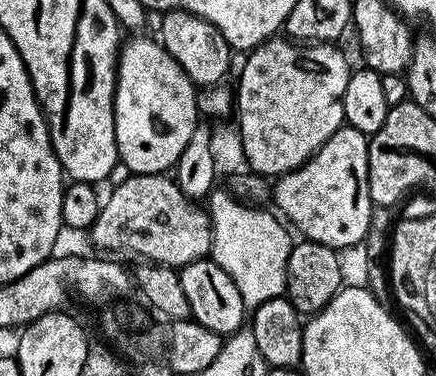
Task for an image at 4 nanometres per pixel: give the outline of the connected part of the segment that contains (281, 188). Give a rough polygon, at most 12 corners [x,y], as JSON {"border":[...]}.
{"border":[[341,128],[276,178],[304,240],[360,246],[375,208],[369,137]]}

